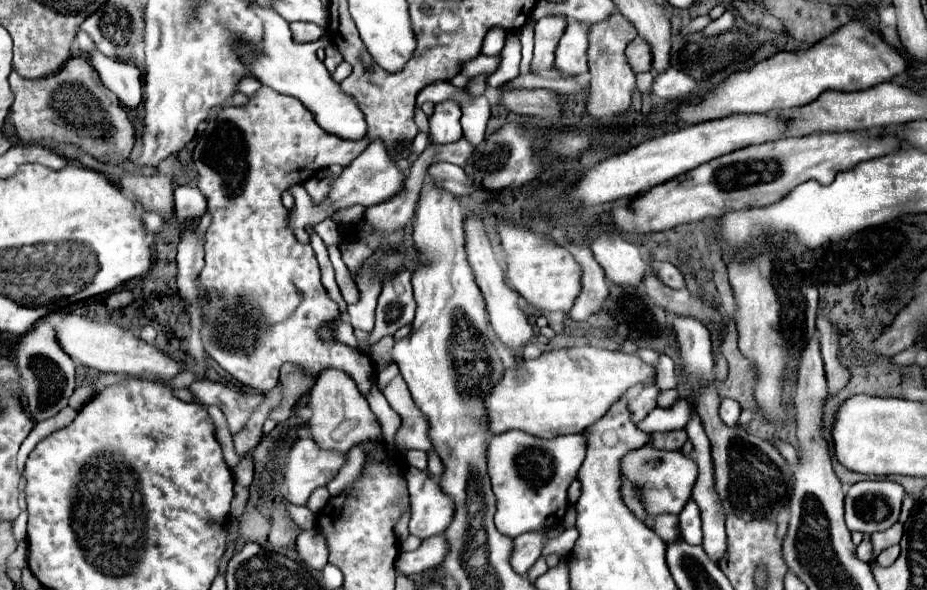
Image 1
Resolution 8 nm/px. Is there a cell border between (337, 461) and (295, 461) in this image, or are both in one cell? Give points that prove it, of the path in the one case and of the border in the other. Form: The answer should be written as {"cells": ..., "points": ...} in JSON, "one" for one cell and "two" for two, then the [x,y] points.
{"cells":"one","points":[[312,466]]}

